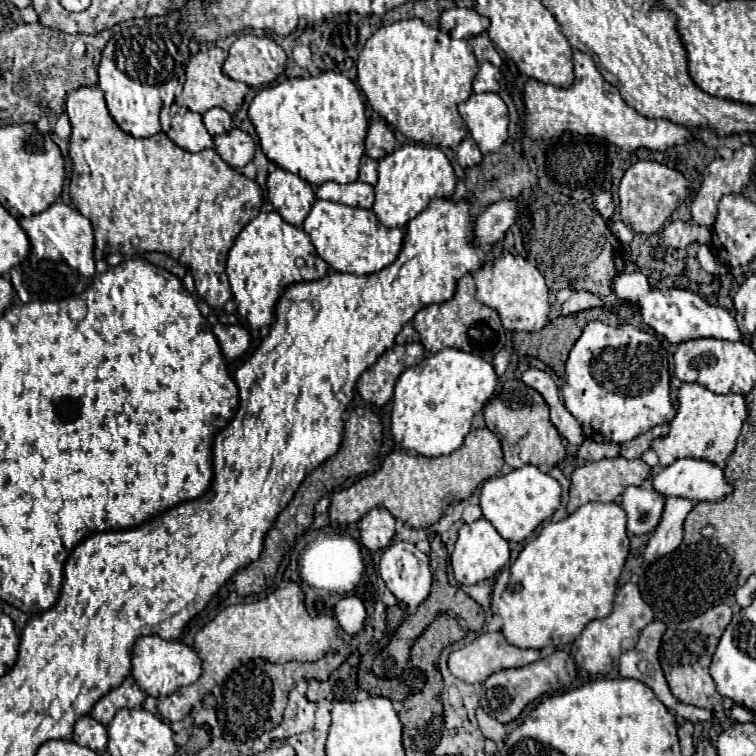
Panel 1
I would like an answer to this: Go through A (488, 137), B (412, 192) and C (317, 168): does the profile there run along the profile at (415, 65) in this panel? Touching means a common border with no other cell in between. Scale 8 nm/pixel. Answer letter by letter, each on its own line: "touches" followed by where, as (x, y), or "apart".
A: touches (460, 113)
B: touches (425, 144)
C: touches (361, 93)

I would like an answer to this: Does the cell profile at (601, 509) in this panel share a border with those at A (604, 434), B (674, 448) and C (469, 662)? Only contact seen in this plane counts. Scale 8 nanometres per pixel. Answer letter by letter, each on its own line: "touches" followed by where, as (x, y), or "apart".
A: apart
B: apart
C: touches (514, 644)

